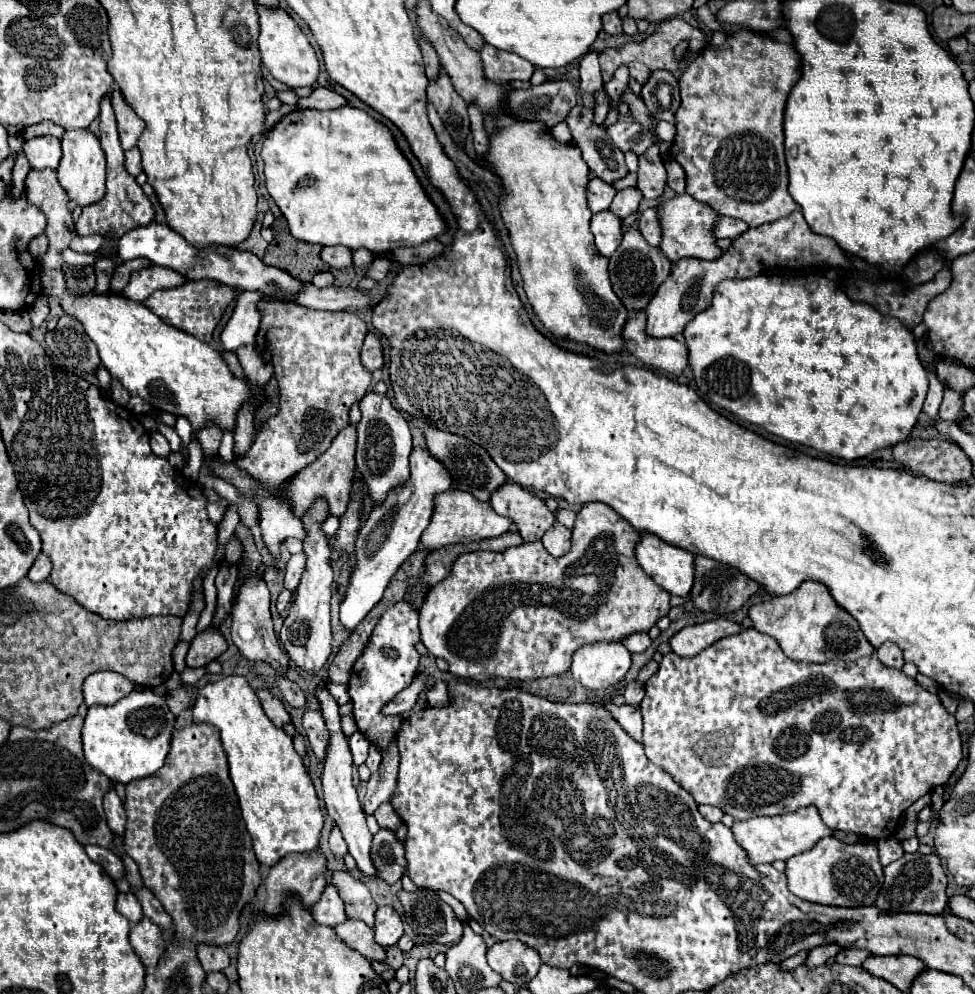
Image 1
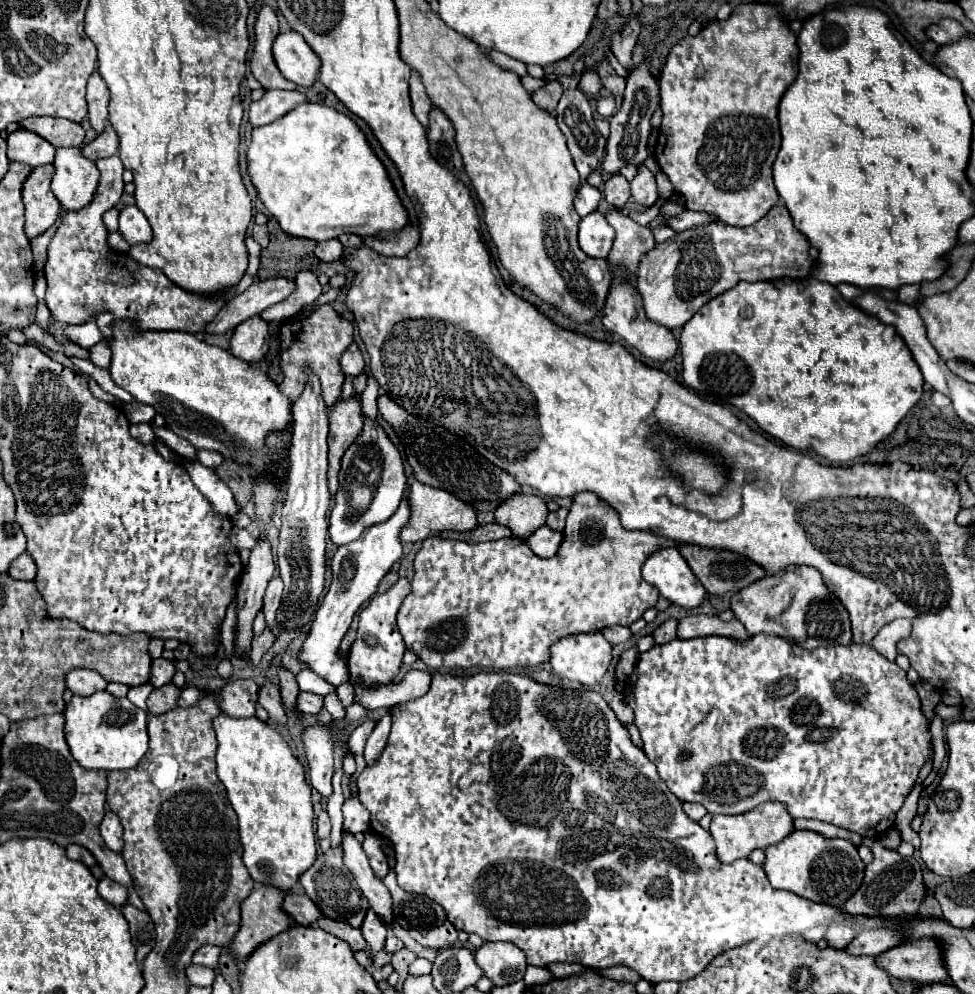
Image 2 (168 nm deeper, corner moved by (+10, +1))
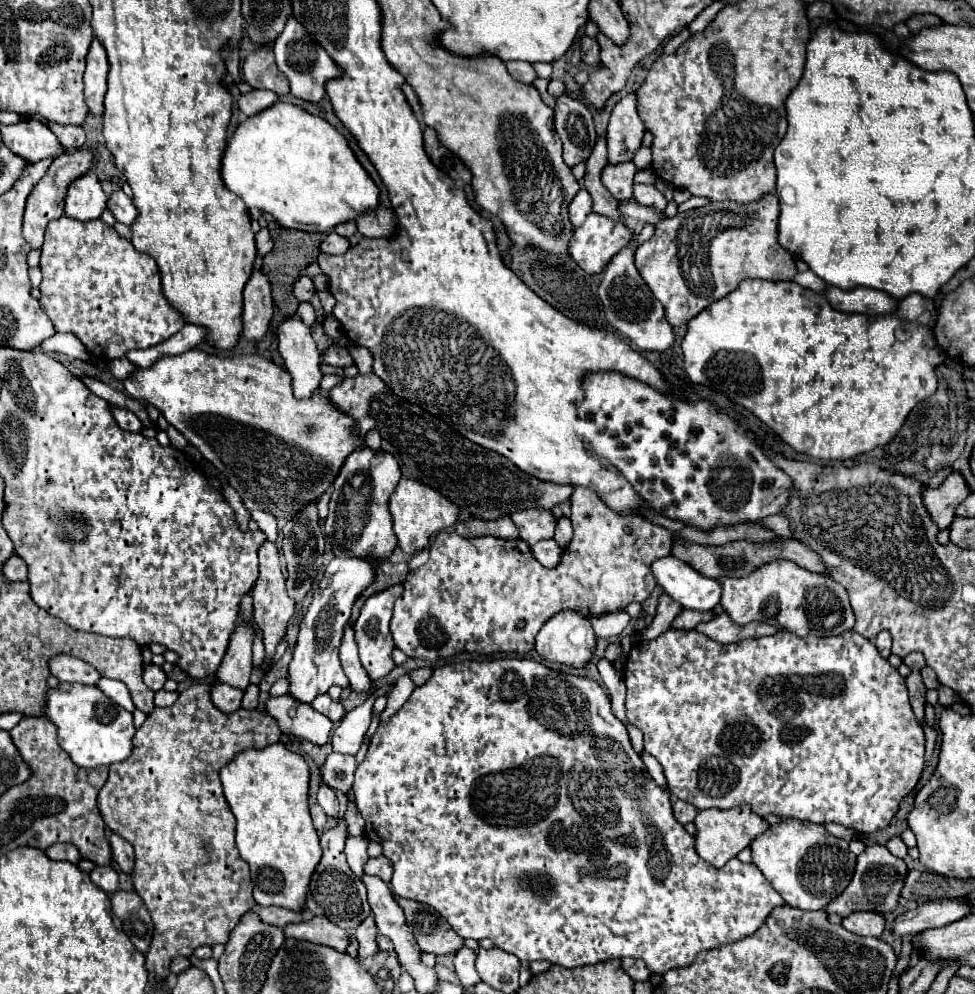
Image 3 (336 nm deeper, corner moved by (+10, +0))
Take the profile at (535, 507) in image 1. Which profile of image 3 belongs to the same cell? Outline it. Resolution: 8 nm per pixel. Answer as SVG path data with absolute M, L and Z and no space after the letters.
M524 509L524 511L516 511L512 515L518 531L520 531L520 539L524 539L528 545L534 545L542 539L550 539L554 537L554 529L556 529L556 517L546 511L546 509Z

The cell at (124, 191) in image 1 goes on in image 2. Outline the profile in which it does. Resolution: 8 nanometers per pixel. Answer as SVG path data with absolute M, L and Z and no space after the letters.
M94 72L88 80L86 100L88 100L90 124L96 130L96 134L102 134L108 120L108 88L98 72Z

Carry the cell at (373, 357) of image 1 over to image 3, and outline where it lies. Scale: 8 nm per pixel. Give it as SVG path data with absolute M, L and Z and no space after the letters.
M330 345L328 349L322 351L322 363L328 363L328 365L334 365L334 367L348 367L352 365L352 357L348 355L348 351L344 347L338 347L338 345Z

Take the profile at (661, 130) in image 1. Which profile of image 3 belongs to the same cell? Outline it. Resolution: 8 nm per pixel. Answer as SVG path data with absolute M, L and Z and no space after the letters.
M634 185L634 199L644 205L644 207L652 207L656 211L664 211L666 209L666 199L664 195L654 187L654 185Z

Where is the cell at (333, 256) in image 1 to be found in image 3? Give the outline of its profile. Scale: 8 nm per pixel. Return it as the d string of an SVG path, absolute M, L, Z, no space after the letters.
M332 231L332 233L328 233L328 237L322 241L320 251L322 251L322 253L328 253L328 255L342 255L342 253L348 251L348 247L350 247L348 239L346 239L346 237L340 237L338 233Z

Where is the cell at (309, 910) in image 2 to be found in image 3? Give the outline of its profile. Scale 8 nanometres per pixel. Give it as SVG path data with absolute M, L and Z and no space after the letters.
M260 907L256 911L258 919L266 925L274 925L274 927L284 927L292 921L302 921L300 913L294 913L290 909L278 909L278 907Z

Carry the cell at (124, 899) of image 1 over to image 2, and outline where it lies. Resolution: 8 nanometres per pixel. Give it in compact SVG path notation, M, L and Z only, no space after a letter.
M102 878L100 880L98 892L100 892L100 896L108 904L112 904L116 908L122 908L124 904L128 904L128 892L126 892L126 888L122 888L120 884L114 884L114 880L110 880L110 878Z

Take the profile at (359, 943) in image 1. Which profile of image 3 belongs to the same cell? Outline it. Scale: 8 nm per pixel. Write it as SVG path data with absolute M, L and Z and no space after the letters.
M312 917L308 921L290 923L284 927L284 935L300 941L310 941L316 945L326 945L336 951L344 951L350 943L350 937L344 929L338 929L326 917Z

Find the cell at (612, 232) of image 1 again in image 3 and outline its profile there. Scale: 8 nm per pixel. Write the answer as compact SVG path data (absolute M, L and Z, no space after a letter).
M590 213L584 225L572 233L570 255L586 273L596 275L632 237L624 221Z

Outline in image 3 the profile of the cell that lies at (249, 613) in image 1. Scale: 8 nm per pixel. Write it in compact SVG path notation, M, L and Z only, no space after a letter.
M288 695L282 697L270 697L266 703L266 713L276 717L282 733L294 733L298 739L306 739L314 745L326 745L332 721L314 711L310 705L302 705L300 701L294 701Z

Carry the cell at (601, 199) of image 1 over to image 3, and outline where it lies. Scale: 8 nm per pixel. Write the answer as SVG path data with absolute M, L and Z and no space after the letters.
M580 189L576 193L576 197L572 199L572 203L568 205L568 213L570 213L570 221L572 221L572 227L578 229L584 219L588 217L588 213L592 211L592 201L590 201L590 195L586 193L586 189Z

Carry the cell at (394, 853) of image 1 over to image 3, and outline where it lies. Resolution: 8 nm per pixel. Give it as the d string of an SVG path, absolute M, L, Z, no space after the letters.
M384 855L374 857L374 859L368 859L366 865L364 865L364 873L366 875L376 875L384 883L390 883L390 879L392 879L392 861L386 859Z

